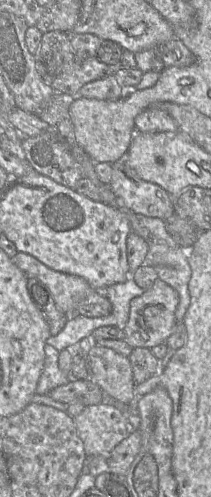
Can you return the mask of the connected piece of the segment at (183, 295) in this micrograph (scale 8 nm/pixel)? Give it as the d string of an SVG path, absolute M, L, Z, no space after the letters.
M138 215L138 220L151 235L151 242L148 242L147 263L156 268L158 279L173 287L179 294L175 317L177 324L180 324L190 304L188 284L191 278L191 267L188 252L170 234L165 221L143 215Z

